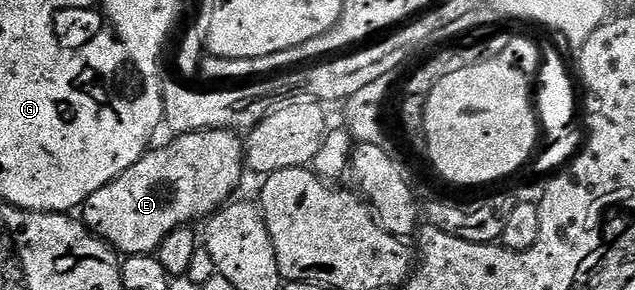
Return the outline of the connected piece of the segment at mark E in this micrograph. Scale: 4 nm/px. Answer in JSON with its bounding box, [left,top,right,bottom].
[82,128,246,256]

